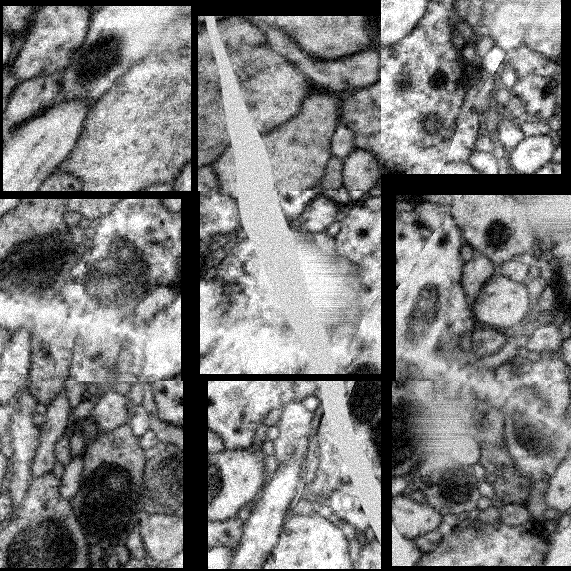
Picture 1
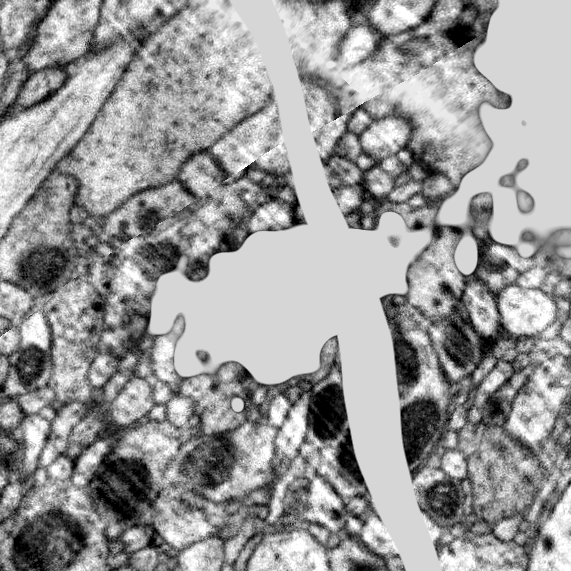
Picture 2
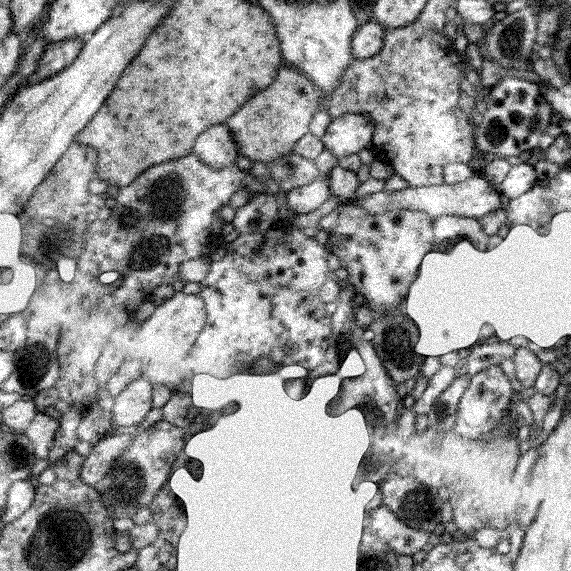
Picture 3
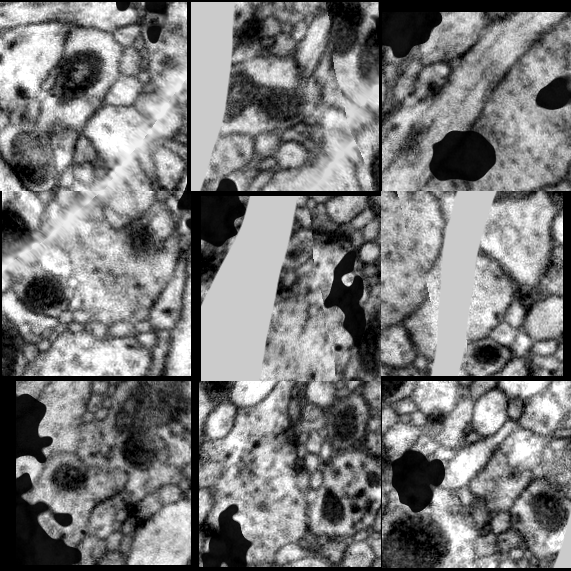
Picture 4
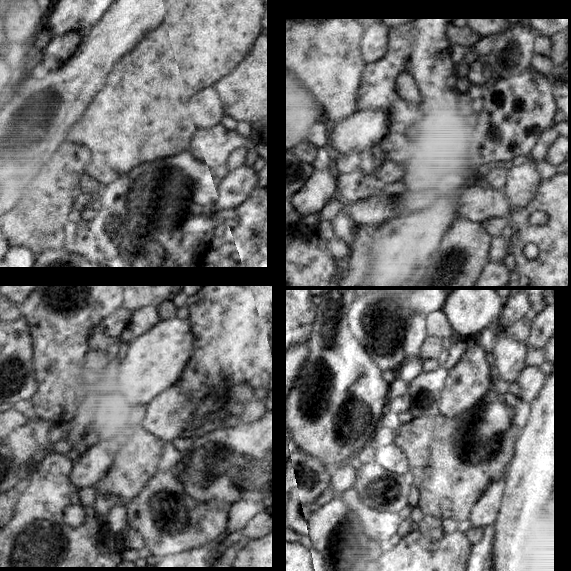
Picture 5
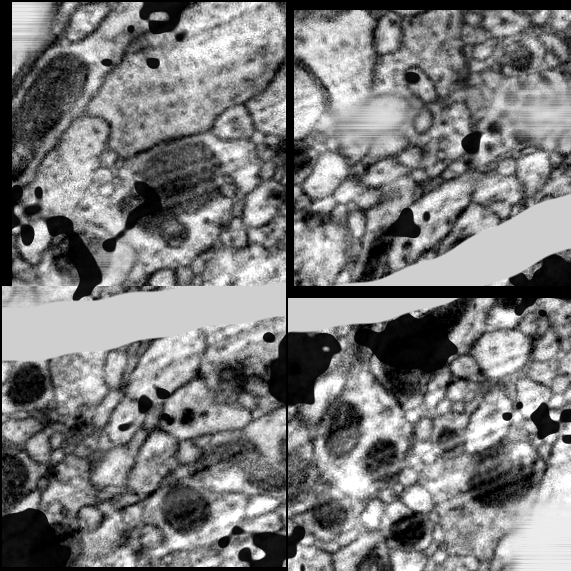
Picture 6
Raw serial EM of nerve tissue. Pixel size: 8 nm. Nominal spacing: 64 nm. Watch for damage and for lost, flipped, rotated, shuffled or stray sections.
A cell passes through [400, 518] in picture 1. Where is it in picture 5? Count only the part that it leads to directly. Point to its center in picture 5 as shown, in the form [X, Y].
[380, 526]

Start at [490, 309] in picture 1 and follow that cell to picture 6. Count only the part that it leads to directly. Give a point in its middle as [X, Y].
[501, 353]

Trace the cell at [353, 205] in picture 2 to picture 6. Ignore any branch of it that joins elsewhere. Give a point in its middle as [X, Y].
[331, 172]

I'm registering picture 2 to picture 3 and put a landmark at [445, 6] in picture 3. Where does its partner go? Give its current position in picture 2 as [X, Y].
[461, 2]

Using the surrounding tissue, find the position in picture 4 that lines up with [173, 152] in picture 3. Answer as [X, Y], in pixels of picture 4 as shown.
[546, 181]

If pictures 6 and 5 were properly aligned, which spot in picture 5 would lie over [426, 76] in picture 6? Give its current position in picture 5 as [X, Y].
[414, 82]

